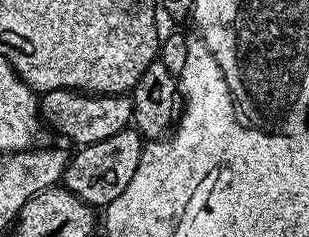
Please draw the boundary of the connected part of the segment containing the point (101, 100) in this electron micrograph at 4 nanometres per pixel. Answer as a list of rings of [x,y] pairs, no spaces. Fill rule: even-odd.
[[[56,88],[55,90],[45,91],[40,98],[40,113],[42,121],[47,127],[50,126],[58,134],[63,134],[70,142],[75,142],[75,147],[81,148],[88,144],[100,144],[100,140],[108,140],[108,136],[116,136],[116,132],[127,129],[134,121],[134,99],[126,94],[88,94],[84,90],[65,90],[64,88]]]

